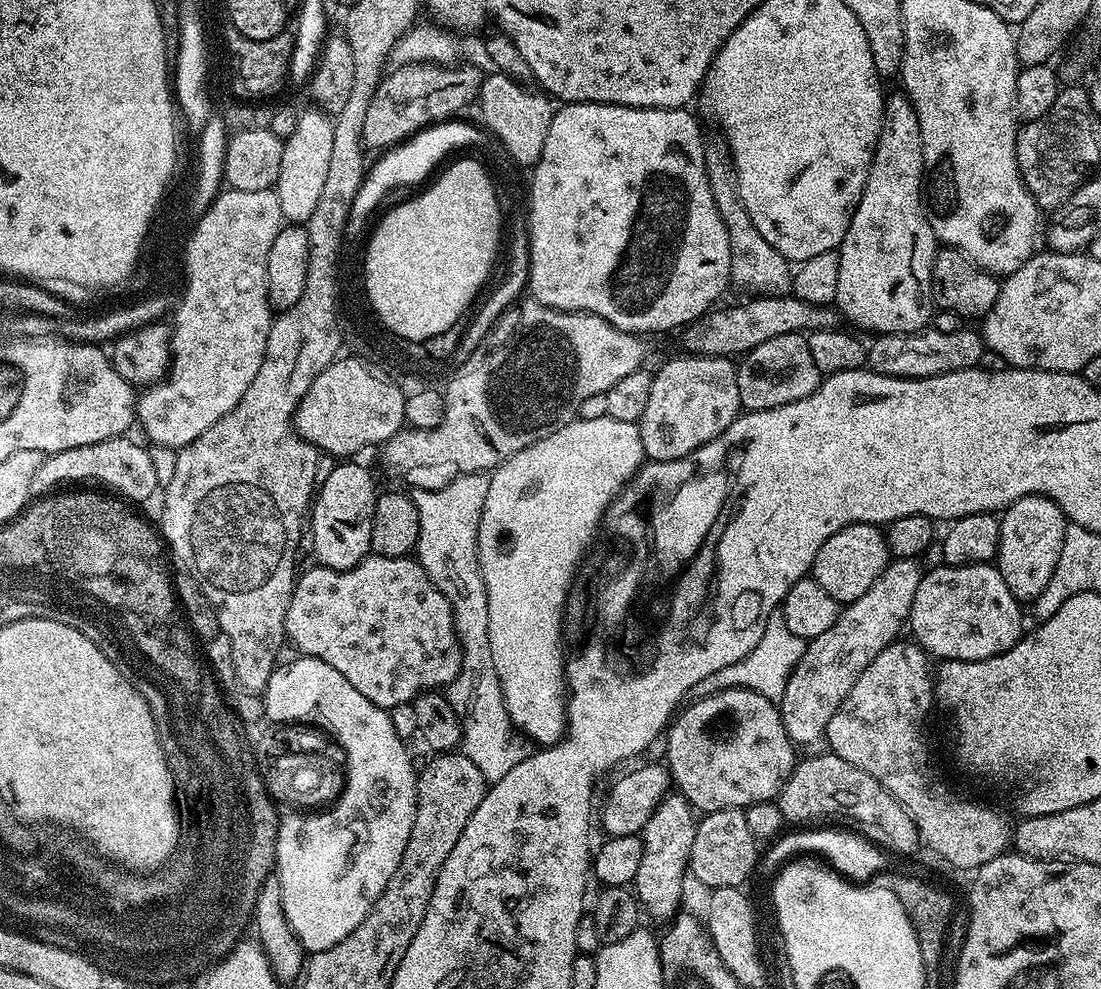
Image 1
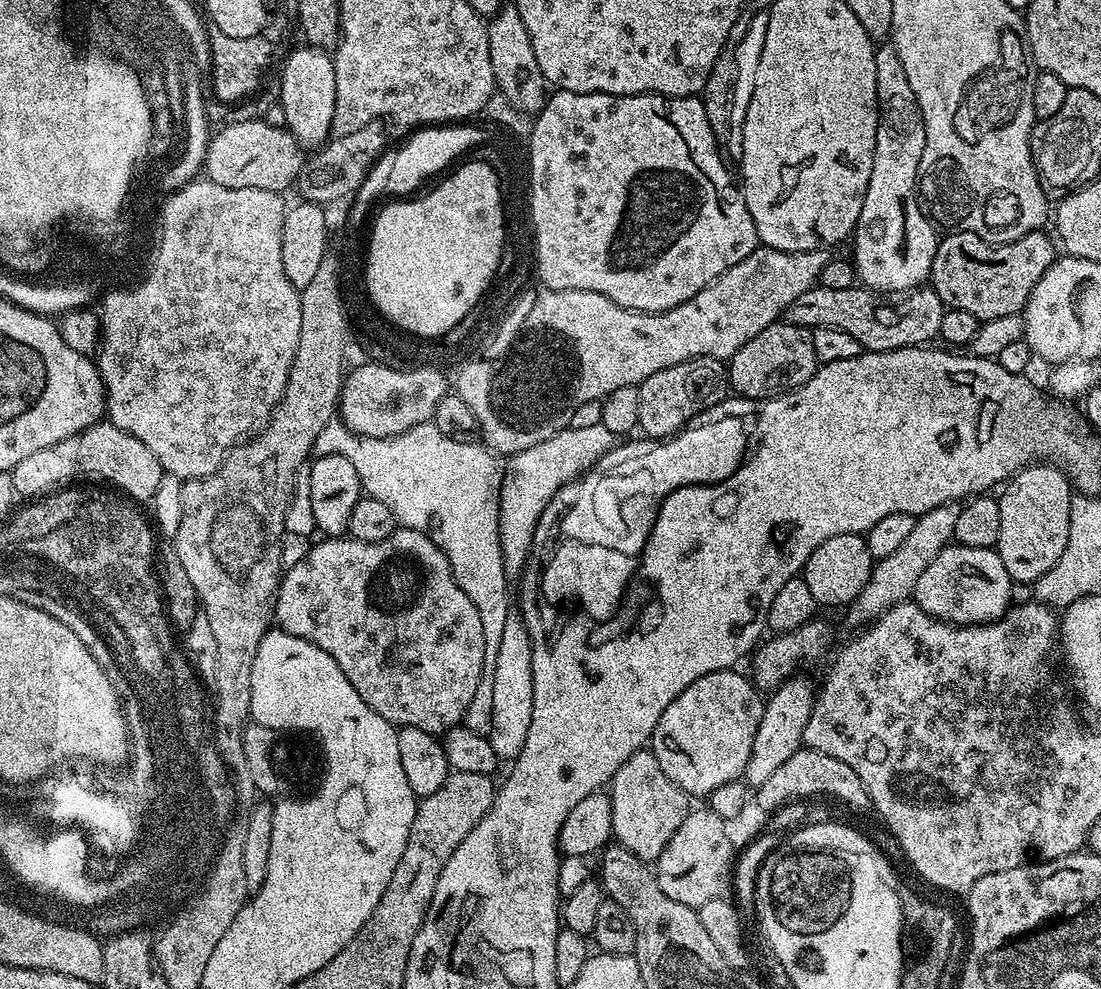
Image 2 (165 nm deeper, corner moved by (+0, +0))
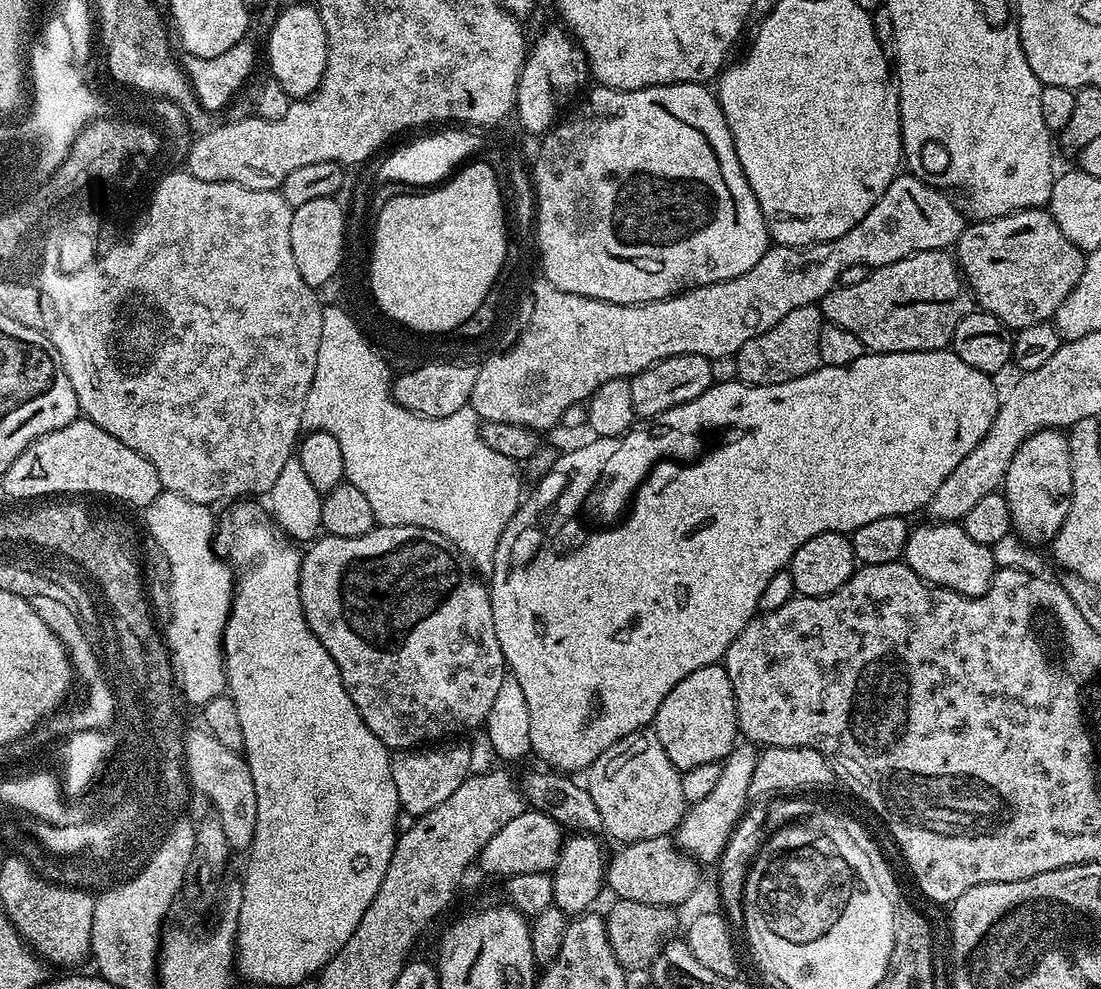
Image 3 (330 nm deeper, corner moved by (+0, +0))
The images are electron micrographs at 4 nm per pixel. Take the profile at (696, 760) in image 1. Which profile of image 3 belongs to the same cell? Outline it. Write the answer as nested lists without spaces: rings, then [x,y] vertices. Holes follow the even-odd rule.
[[[723,663],[702,666],[702,670],[686,674],[686,678],[662,698],[654,727],[670,762],[681,770],[706,766],[706,762],[719,764],[729,756],[738,743],[738,729],[734,686],[730,686],[730,674],[726,674]]]

